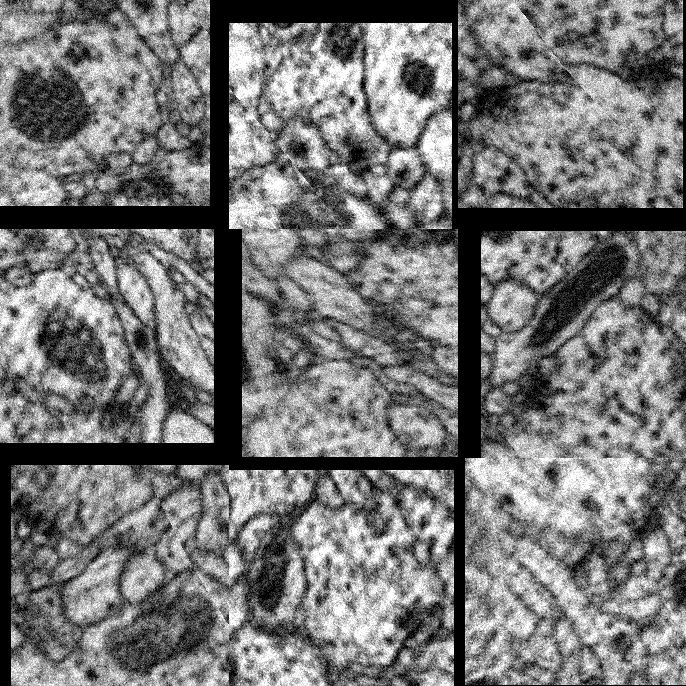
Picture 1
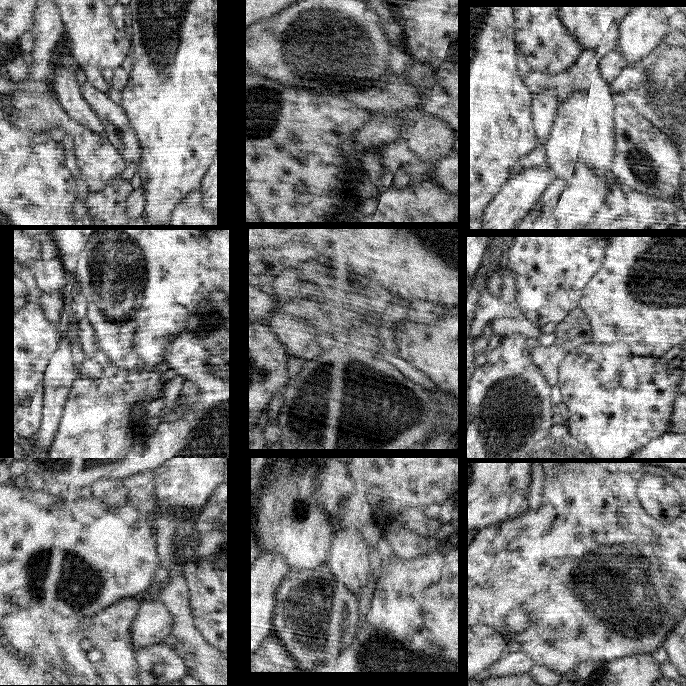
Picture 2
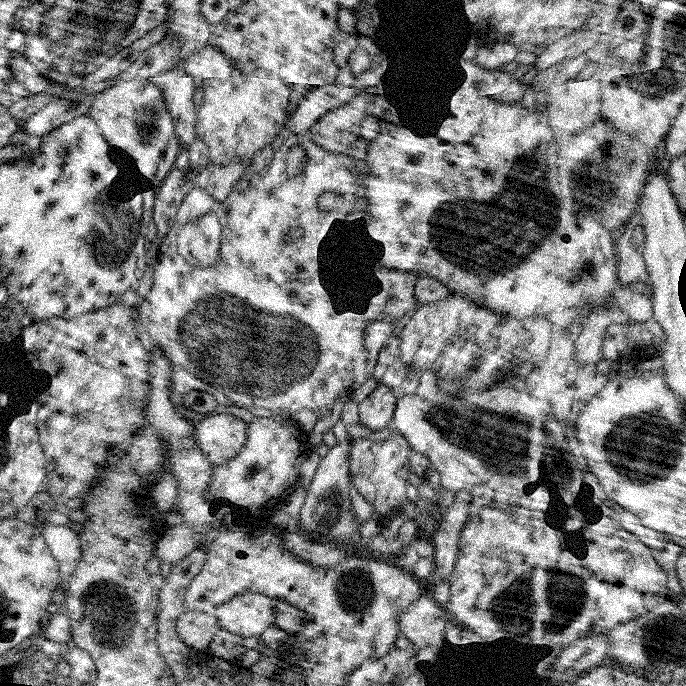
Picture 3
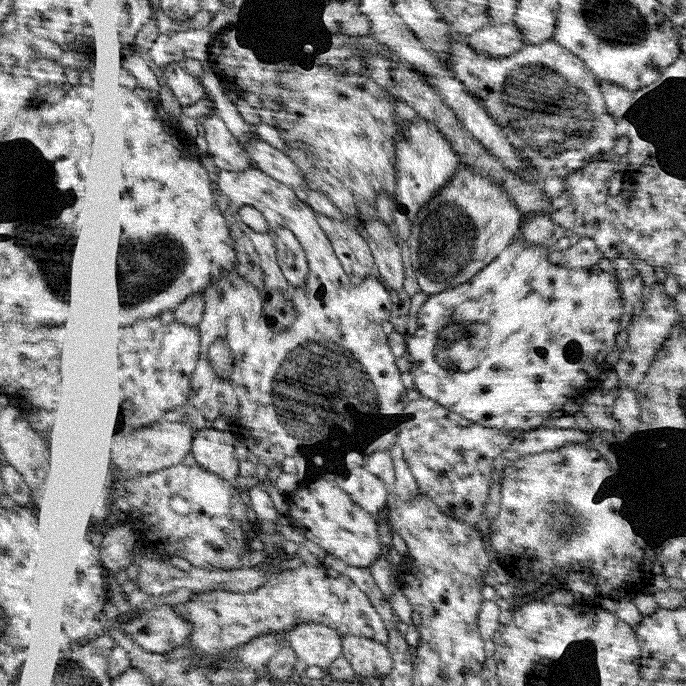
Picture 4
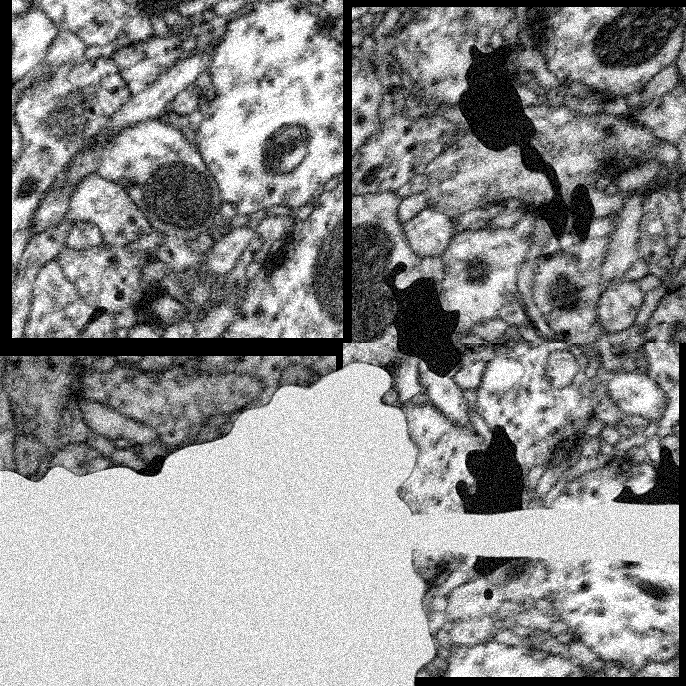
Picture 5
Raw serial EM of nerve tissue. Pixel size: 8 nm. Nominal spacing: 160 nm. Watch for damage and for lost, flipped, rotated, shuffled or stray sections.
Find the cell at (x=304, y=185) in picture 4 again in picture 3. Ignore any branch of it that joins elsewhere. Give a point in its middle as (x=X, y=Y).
(x=319, y=100)

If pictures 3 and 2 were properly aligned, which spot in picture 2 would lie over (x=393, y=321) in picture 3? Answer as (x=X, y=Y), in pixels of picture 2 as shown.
(x=485, y=565)

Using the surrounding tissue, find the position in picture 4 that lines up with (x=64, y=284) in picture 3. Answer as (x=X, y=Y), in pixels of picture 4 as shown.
(x=497, y=398)

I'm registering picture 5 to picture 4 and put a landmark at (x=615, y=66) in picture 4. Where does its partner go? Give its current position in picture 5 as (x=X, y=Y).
(x=20, y=52)

